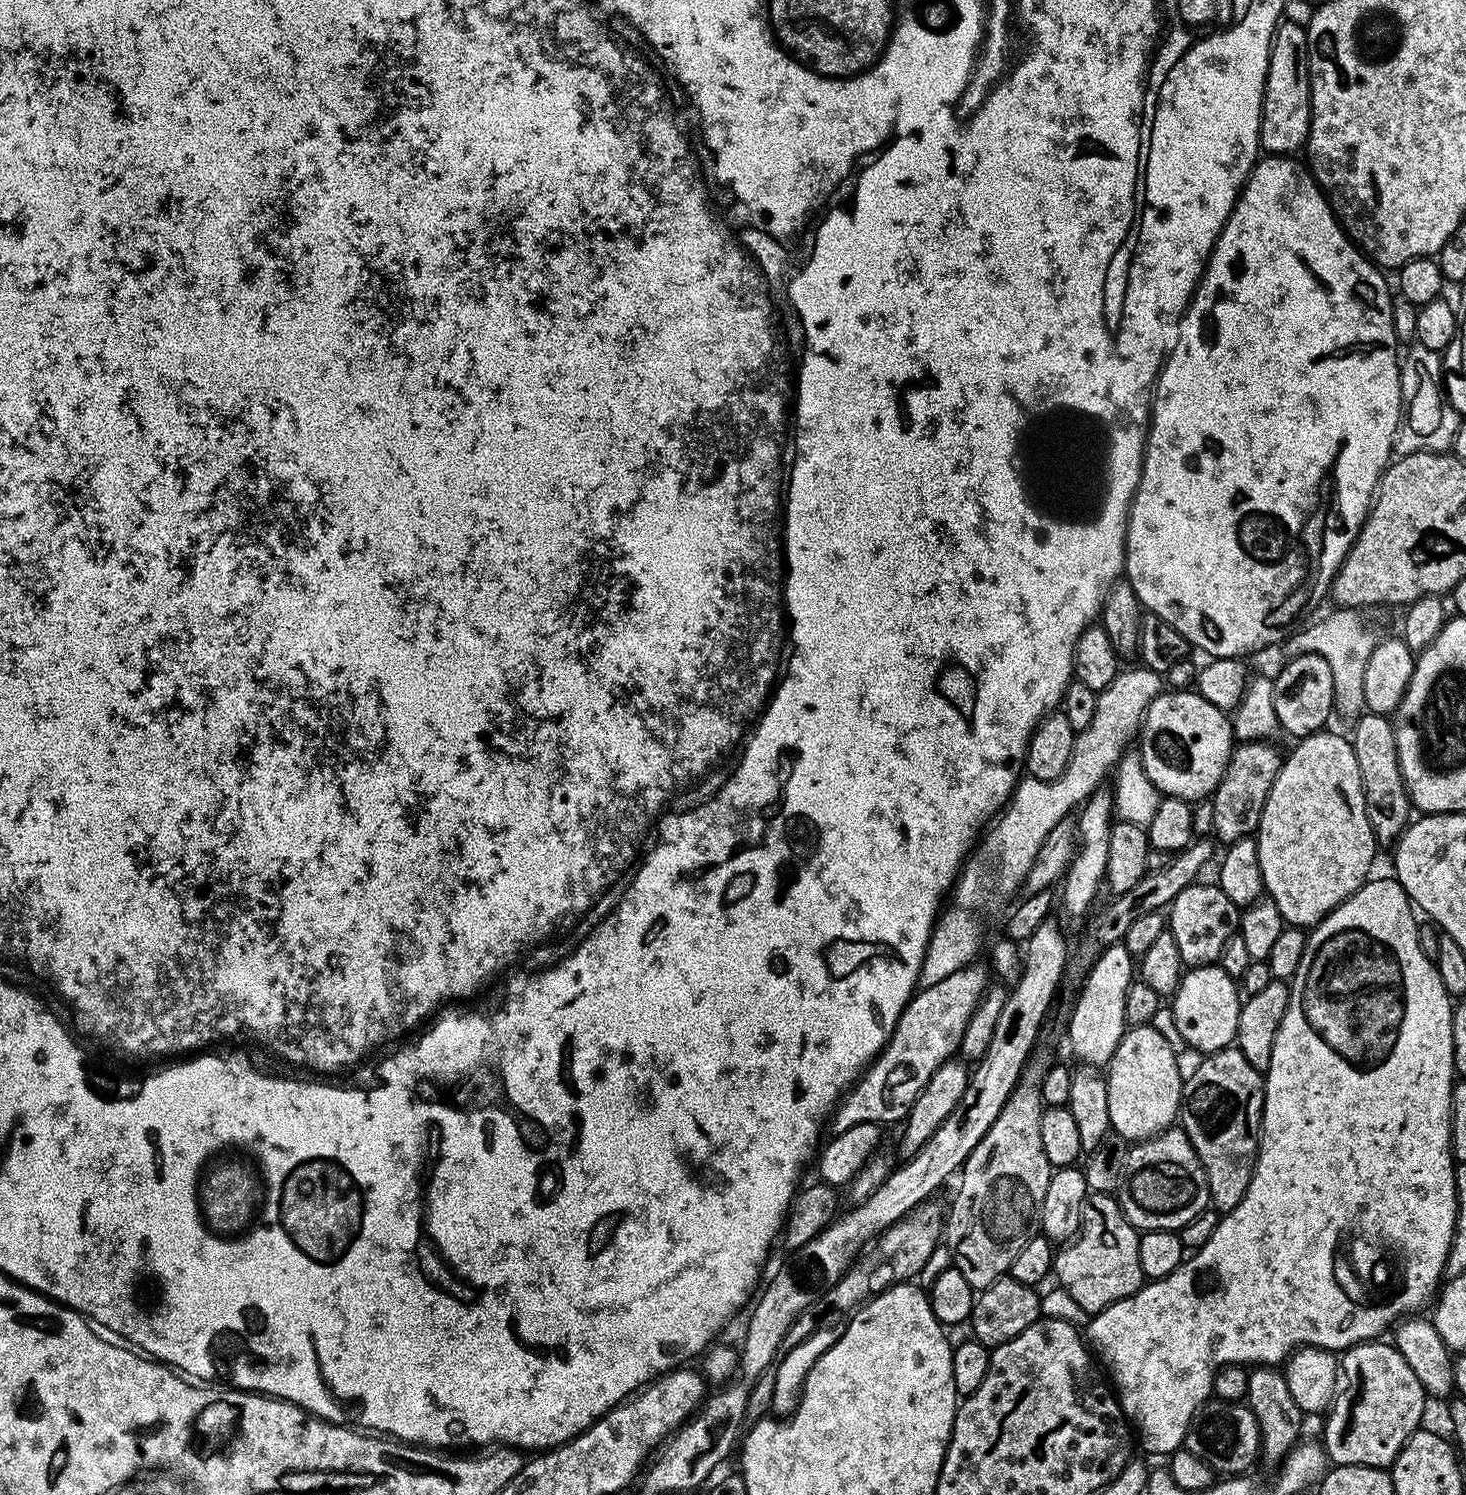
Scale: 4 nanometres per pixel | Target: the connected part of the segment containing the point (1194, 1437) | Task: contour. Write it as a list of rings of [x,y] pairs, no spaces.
[[[1212,1398],[1192,1419],[1183,1447],[1209,1464],[1213,1473],[1244,1474],[1255,1460],[1261,1459],[1260,1427],[1247,1403]]]

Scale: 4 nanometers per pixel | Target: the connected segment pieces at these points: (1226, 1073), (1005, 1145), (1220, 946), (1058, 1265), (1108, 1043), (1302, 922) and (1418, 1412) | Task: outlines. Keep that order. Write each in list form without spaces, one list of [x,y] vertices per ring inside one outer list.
[[[1229,1046],[1222,1049],[1221,1052],[1209,1052],[1203,1057],[1204,1060],[1192,1073],[1187,1073],[1186,1079],[1182,1084],[1182,1095],[1180,1098],[1180,1114],[1178,1117],[1179,1123],[1182,1125],[1183,1130],[1190,1138],[1194,1150],[1198,1154],[1198,1158],[1202,1162],[1204,1167],[1204,1173],[1206,1174],[1206,1182],[1208,1183],[1208,1195],[1210,1197],[1211,1207],[1217,1208],[1217,1213],[1227,1214],[1233,1212],[1235,1208],[1242,1202],[1242,1198],[1246,1194],[1246,1190],[1250,1186],[1252,1181],[1252,1172],[1256,1169],[1256,1154],[1260,1150],[1260,1123],[1264,1117],[1264,1082],[1265,1077],[1262,1075],[1261,1069],[1255,1068],[1249,1062],[1239,1047]]]
[[[1033,1051],[1032,1055],[1028,1057],[1028,1063],[1025,1064],[1010,1098],[1006,1098],[1006,1106],[1002,1106],[1002,1114],[998,1114],[998,1118],[994,1118],[994,1126],[990,1126],[990,1130],[982,1138],[979,1151],[986,1156],[1008,1158],[1010,1170],[1032,1178],[1038,1198],[1044,1198],[1046,1186],[1050,1186],[1054,1167],[1047,1160],[1042,1144],[1040,1118],[1042,1109],[1045,1107],[1042,1098],[1042,1082],[1046,1078],[1050,1066],[1054,1063],[1054,1056],[1040,1051]]]
[[[1195,882],[1185,888],[1171,900],[1169,912],[1166,912],[1166,928],[1171,932],[1178,946],[1181,965],[1188,968],[1202,968],[1206,964],[1216,964],[1223,957],[1224,949],[1229,947],[1228,940],[1237,935],[1241,909],[1220,889],[1219,883],[1202,884]]]
[[[1092,1192],[1084,1201],[1084,1213],[1080,1215],[1080,1230],[1067,1245],[1065,1252],[1057,1251],[1054,1256],[1054,1276],[1060,1279],[1059,1287],[1067,1292],[1077,1309],[1082,1313],[1095,1314],[1103,1312],[1114,1302],[1139,1292],[1146,1283],[1142,1266],[1138,1262],[1138,1242],[1141,1233],[1128,1219],[1120,1208],[1119,1199],[1115,1195],[1103,1192]]]
[[[1116,942],[1113,948],[1106,948],[1097,955],[1092,969],[1088,971],[1084,987],[1075,997],[1072,1017],[1068,1020],[1068,1040],[1072,1043],[1072,1052],[1076,1056],[1084,1056],[1083,1063],[1088,1066],[1107,1065],[1118,1042],[1124,1037],[1126,990],[1134,979],[1134,958],[1124,949],[1123,943]]]
[[[1321,730],[1312,736],[1305,736],[1299,741],[1300,744],[1292,753],[1287,753],[1286,759],[1281,763],[1280,772],[1274,778],[1274,786],[1266,798],[1266,806],[1262,810],[1260,826],[1254,833],[1256,849],[1258,850],[1258,862],[1262,866],[1262,878],[1264,879],[1264,891],[1278,906],[1282,918],[1292,926],[1315,926],[1325,916],[1330,913],[1344,900],[1350,899],[1360,887],[1365,884],[1368,871],[1372,868],[1372,863],[1376,860],[1376,848],[1378,841],[1376,835],[1372,833],[1370,818],[1366,810],[1366,798],[1364,797],[1364,783],[1362,774],[1358,770],[1358,758],[1352,749],[1352,741],[1347,735],[1339,736],[1336,732]]]
[[[1384,1342],[1356,1344],[1352,1348],[1343,1349],[1339,1357],[1336,1396],[1326,1413],[1322,1433],[1324,1455],[1333,1465],[1357,1464],[1367,1468],[1387,1469],[1404,1448],[1404,1443],[1421,1427],[1420,1419],[1424,1416],[1426,1401],[1422,1382],[1418,1382],[1418,1374],[1410,1370],[1410,1362],[1402,1358],[1395,1346],[1380,1343]]]

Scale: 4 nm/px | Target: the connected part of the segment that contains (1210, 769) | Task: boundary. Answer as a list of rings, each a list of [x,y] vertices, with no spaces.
[[[1165,690],[1148,705],[1142,721],[1142,733],[1138,738],[1144,745],[1139,745],[1138,751],[1145,773],[1159,793],[1189,802],[1200,802],[1211,797],[1224,777],[1234,747],[1234,724],[1224,716],[1227,715],[1196,690]]]

